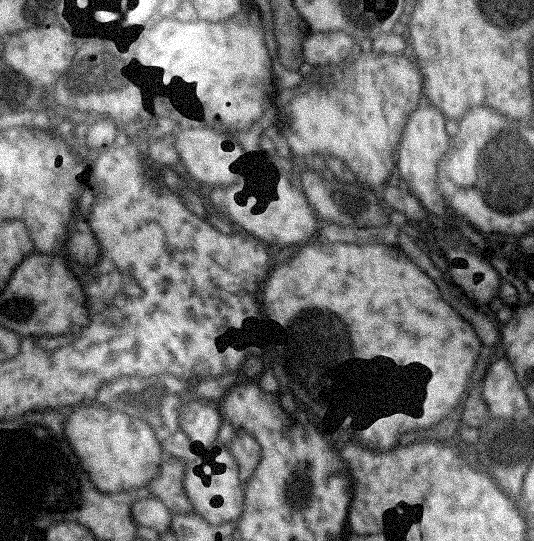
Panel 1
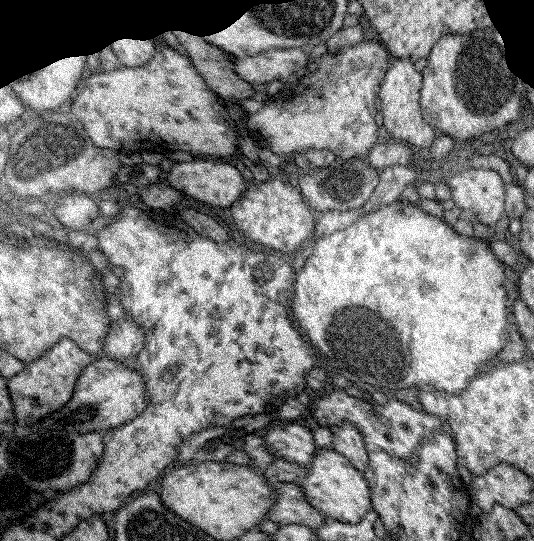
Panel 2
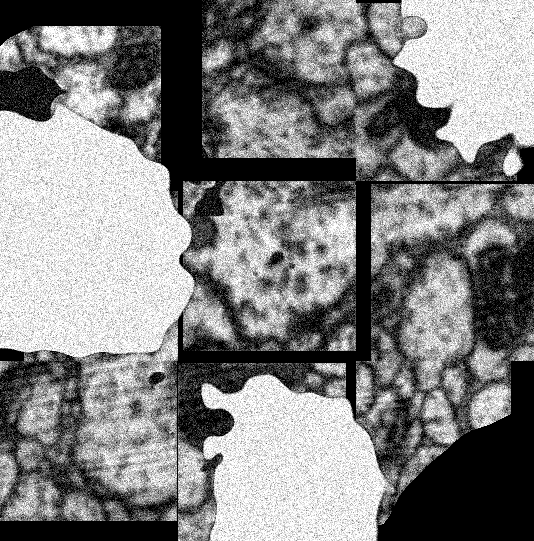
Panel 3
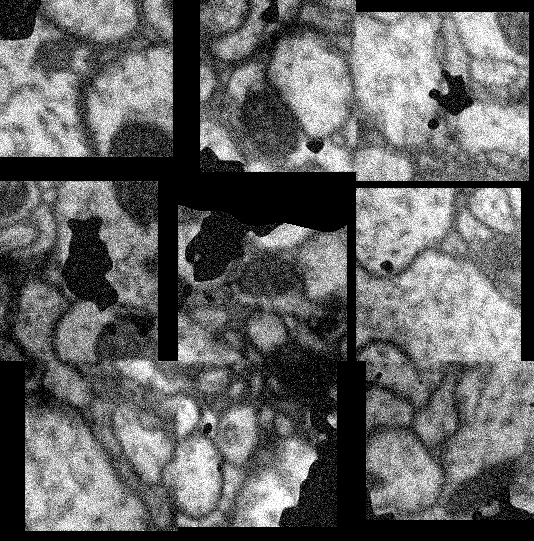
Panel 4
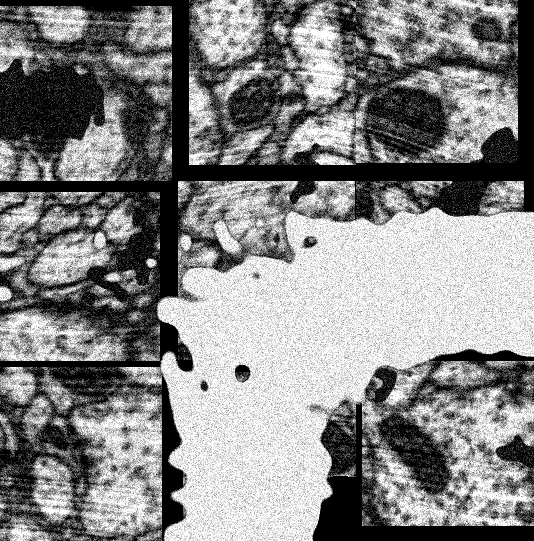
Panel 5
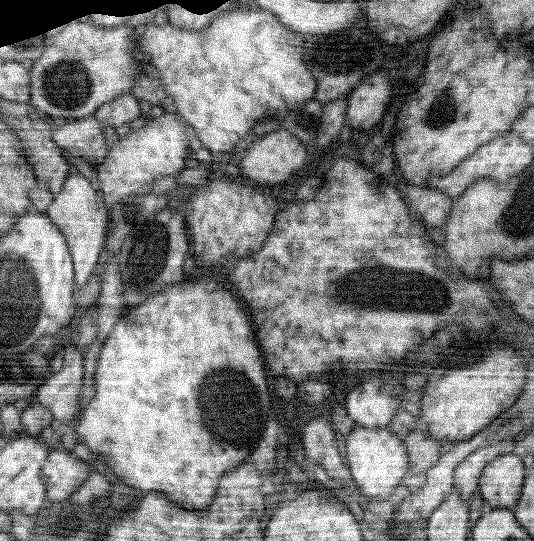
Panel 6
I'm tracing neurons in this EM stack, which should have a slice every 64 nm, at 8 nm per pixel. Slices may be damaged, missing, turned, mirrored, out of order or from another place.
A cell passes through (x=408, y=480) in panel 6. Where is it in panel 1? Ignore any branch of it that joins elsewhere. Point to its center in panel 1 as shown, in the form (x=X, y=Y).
(x=150, y=512)

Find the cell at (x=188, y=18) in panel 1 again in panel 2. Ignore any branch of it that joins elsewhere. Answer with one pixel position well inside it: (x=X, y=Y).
(x=109, y=61)

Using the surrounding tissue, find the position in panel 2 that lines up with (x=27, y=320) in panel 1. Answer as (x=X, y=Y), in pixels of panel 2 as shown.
(x=102, y=416)

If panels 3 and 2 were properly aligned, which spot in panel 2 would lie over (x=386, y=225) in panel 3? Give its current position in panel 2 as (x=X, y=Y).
(x=164, y=425)

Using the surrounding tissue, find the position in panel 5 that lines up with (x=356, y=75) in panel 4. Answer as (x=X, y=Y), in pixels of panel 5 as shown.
(x=121, y=450)

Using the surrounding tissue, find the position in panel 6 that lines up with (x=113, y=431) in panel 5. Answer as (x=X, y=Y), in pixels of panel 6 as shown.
(x=272, y=71)

